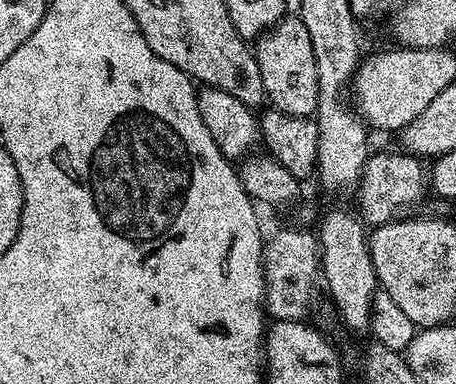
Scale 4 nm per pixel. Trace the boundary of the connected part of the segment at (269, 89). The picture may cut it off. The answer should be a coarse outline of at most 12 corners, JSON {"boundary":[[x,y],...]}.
{"boundary":[[289,16],[255,42],[265,97],[316,115],[311,32]]}

